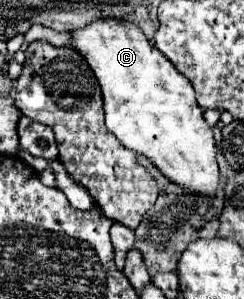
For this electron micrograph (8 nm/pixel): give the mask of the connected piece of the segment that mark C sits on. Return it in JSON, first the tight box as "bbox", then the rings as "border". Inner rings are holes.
{"bbox":[72,19,220,199],"border":[[[104,19],[72,31],[76,47],[102,87],[106,127],[134,153],[142,153],[172,183],[206,199],[216,197],[220,181],[216,141],[204,121],[190,81],[132,23]]]}

